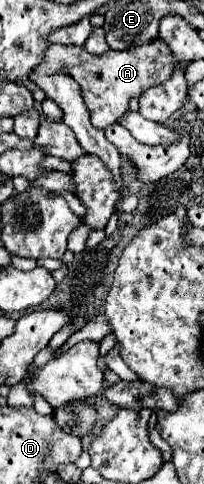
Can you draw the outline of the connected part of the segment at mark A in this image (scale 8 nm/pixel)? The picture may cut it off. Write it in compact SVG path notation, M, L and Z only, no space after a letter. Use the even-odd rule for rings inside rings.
M152 40L142 46L132 46L122 52L108 50L102 56L94 56L86 52L86 48L78 46L48 46L44 50L42 62L34 68L36 74L68 74L72 76L80 88L86 106L92 114L92 126L104 130L106 126L118 122L126 110L128 102L132 98L138 98L144 90L158 86L166 82L172 76L172 70L176 68L176 60L172 58L172 50L160 40Z

